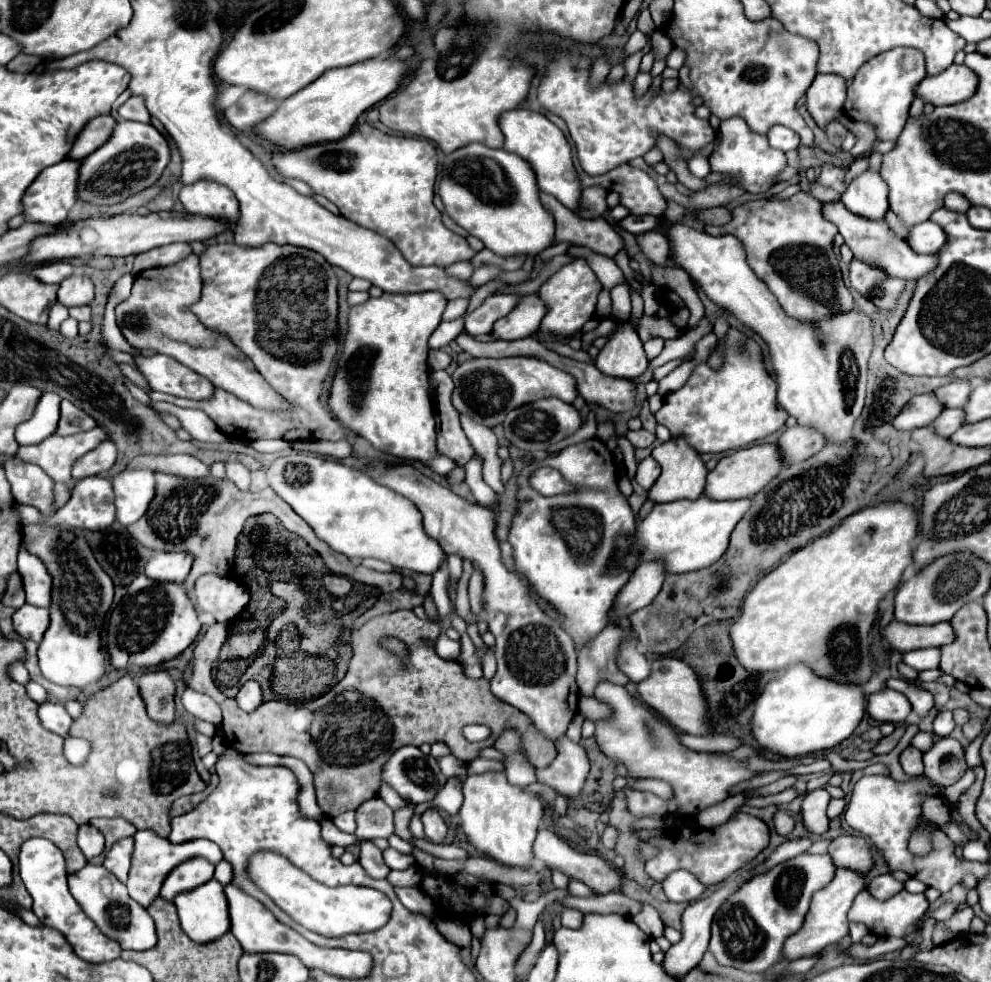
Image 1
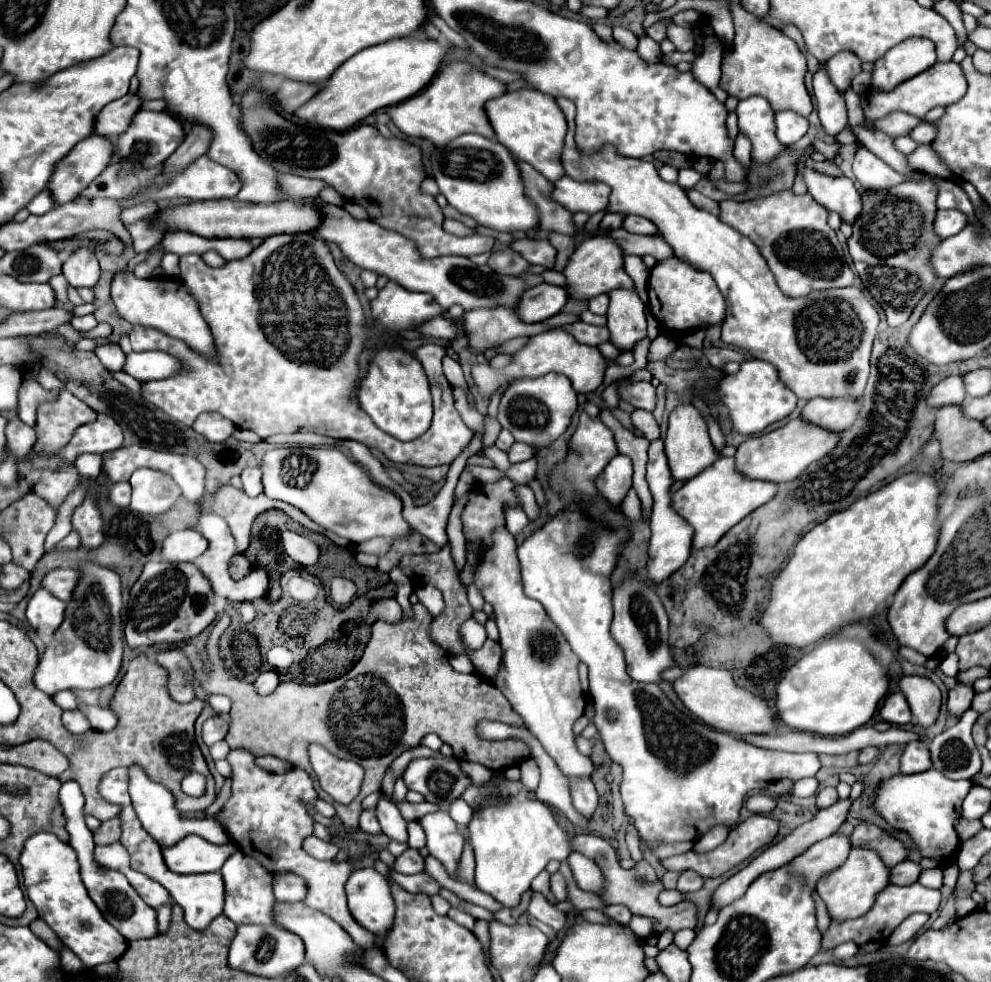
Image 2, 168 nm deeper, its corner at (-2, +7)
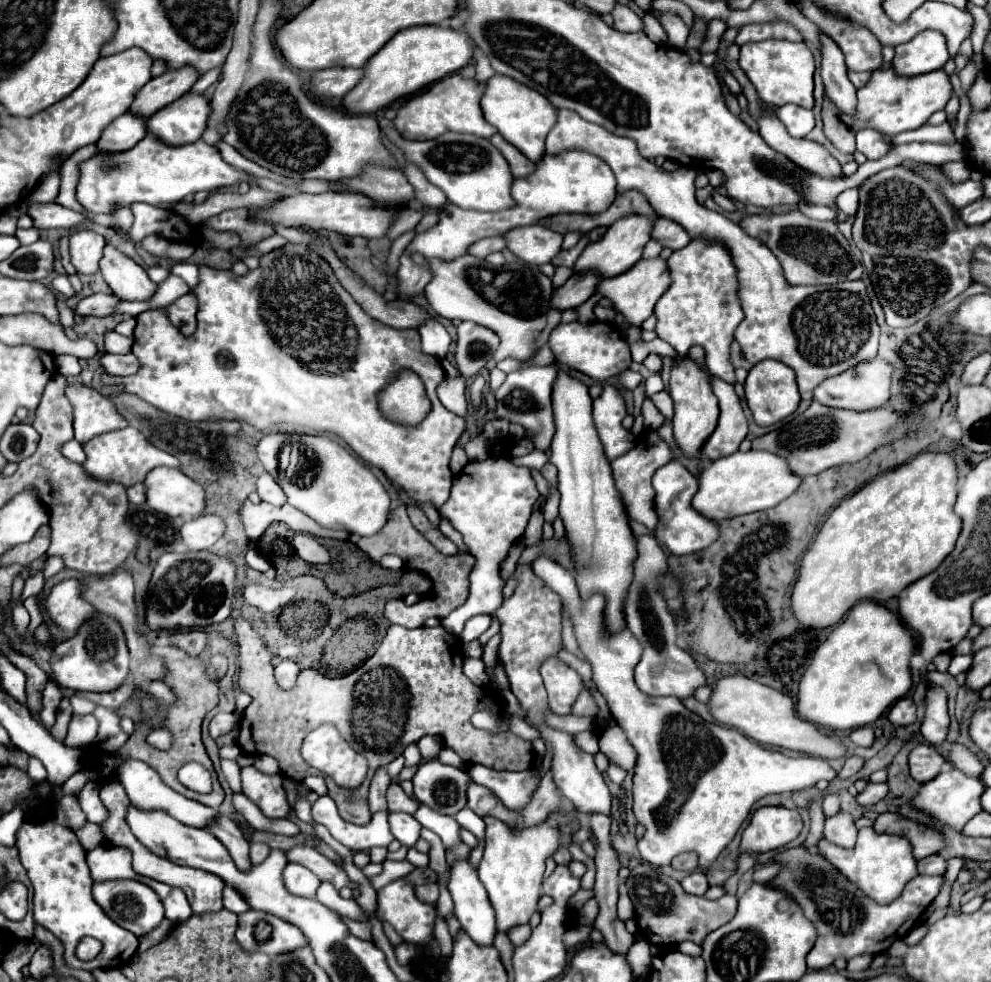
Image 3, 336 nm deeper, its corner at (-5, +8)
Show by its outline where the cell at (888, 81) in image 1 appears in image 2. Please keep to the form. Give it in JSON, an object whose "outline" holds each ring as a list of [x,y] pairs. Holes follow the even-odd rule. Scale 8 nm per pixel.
{"outline":[[[905,39],[875,61],[871,87],[879,91],[893,91],[899,83],[929,69],[935,61],[935,45],[931,41]]]}

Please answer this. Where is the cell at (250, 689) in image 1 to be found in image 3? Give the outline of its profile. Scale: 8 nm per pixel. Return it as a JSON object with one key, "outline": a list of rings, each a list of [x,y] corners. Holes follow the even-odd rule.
{"outline":[[[282,660],[276,666],[276,682],[284,690],[290,690],[290,688],[296,686],[298,674],[300,674],[300,666],[294,660]]]}

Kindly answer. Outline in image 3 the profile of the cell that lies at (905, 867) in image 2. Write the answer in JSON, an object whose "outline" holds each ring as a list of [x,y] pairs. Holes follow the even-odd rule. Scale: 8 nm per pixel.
{"outline":[[[934,854],[934,856],[928,856],[924,860],[918,862],[918,872],[920,874],[934,874],[934,876],[942,876],[948,868],[948,860]]]}

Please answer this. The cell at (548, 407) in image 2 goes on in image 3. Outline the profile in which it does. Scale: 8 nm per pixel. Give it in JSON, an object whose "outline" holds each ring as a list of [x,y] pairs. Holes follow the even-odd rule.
{"outline":[[[526,366],[510,372],[504,384],[496,390],[496,402],[498,402],[496,414],[502,420],[508,420],[532,430],[536,434],[532,442],[540,450],[550,448],[550,440],[554,434],[554,418],[552,418],[552,402],[550,402],[554,378],[556,378],[554,366]]]}

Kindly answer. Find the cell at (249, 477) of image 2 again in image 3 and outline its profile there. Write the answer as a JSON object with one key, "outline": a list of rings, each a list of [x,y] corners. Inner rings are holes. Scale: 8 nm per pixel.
{"outline":[[[262,474],[260,478],[258,478],[258,494],[260,494],[260,498],[264,500],[264,502],[270,502],[270,504],[274,504],[274,506],[282,506],[282,504],[286,504],[286,494],[284,494],[284,490],[282,488],[278,488],[278,484],[276,484],[276,480],[270,476],[270,474]]]}

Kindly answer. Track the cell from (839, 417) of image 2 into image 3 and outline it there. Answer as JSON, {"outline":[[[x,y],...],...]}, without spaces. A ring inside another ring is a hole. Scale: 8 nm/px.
{"outline":[[[872,358],[862,364],[856,364],[832,378],[826,378],[818,388],[814,390],[814,400],[832,408],[854,408],[854,410],[866,410],[866,408],[878,408],[888,402],[890,398],[890,384],[892,384],[894,366],[888,360]]]}

